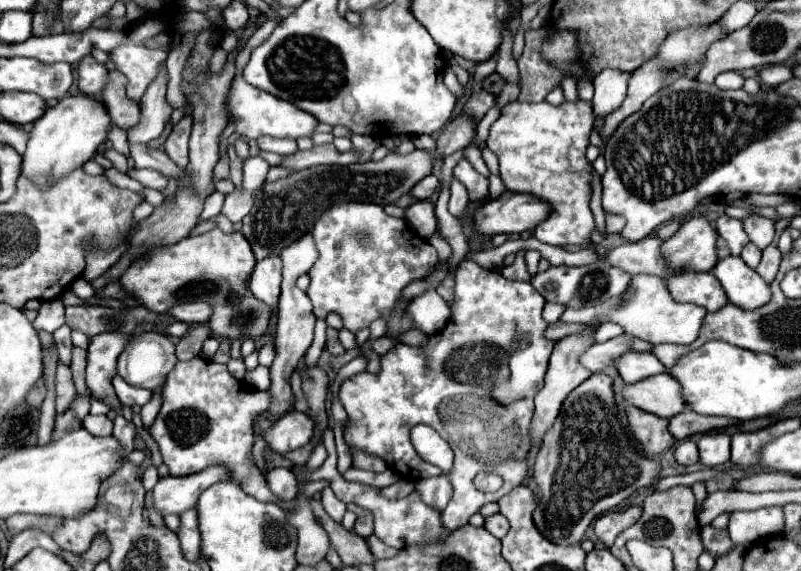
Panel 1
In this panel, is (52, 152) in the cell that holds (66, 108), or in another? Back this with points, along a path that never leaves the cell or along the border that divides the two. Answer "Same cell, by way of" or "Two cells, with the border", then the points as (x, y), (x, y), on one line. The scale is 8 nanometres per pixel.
Same cell, by way of (63, 130)

